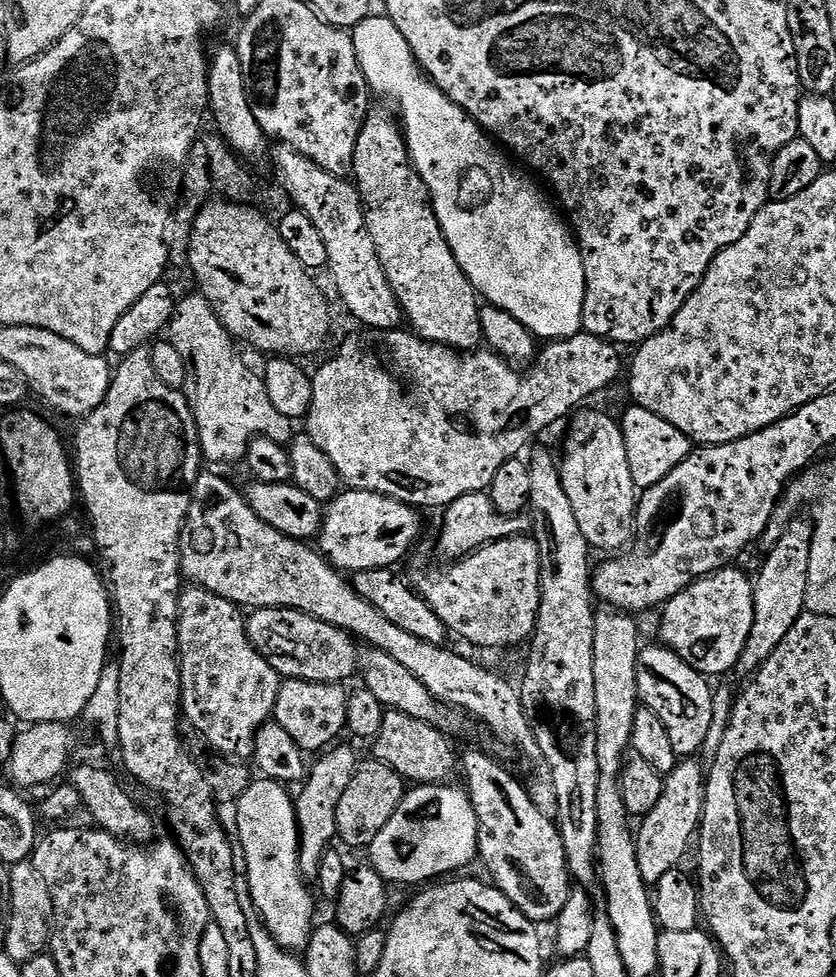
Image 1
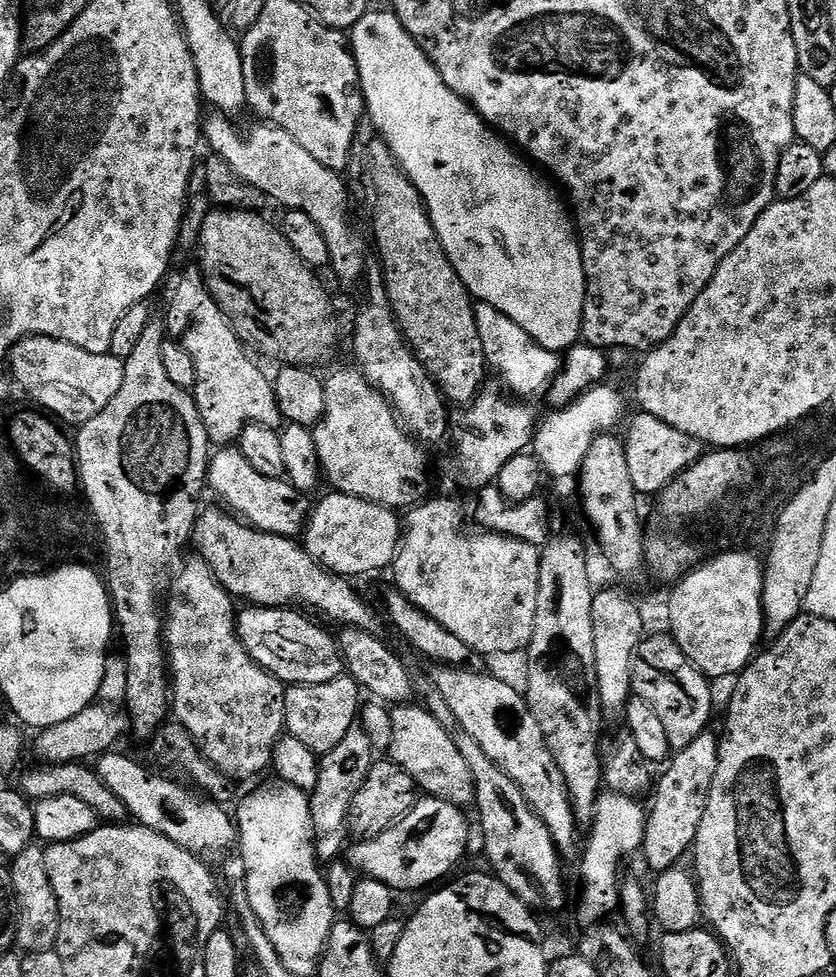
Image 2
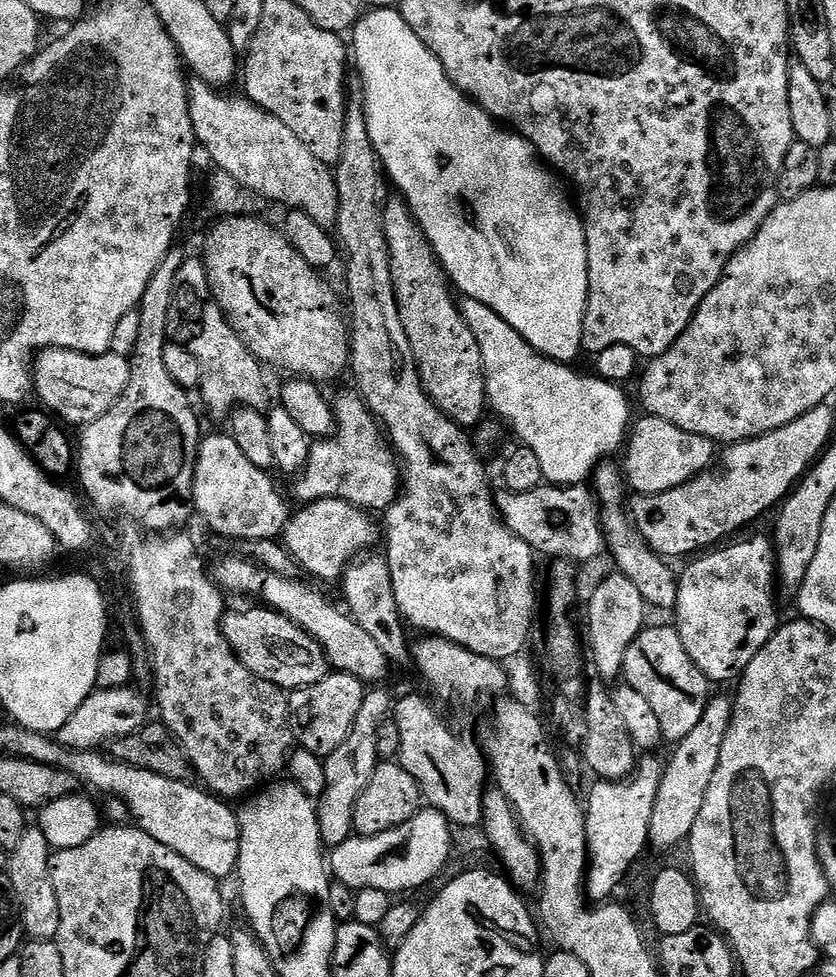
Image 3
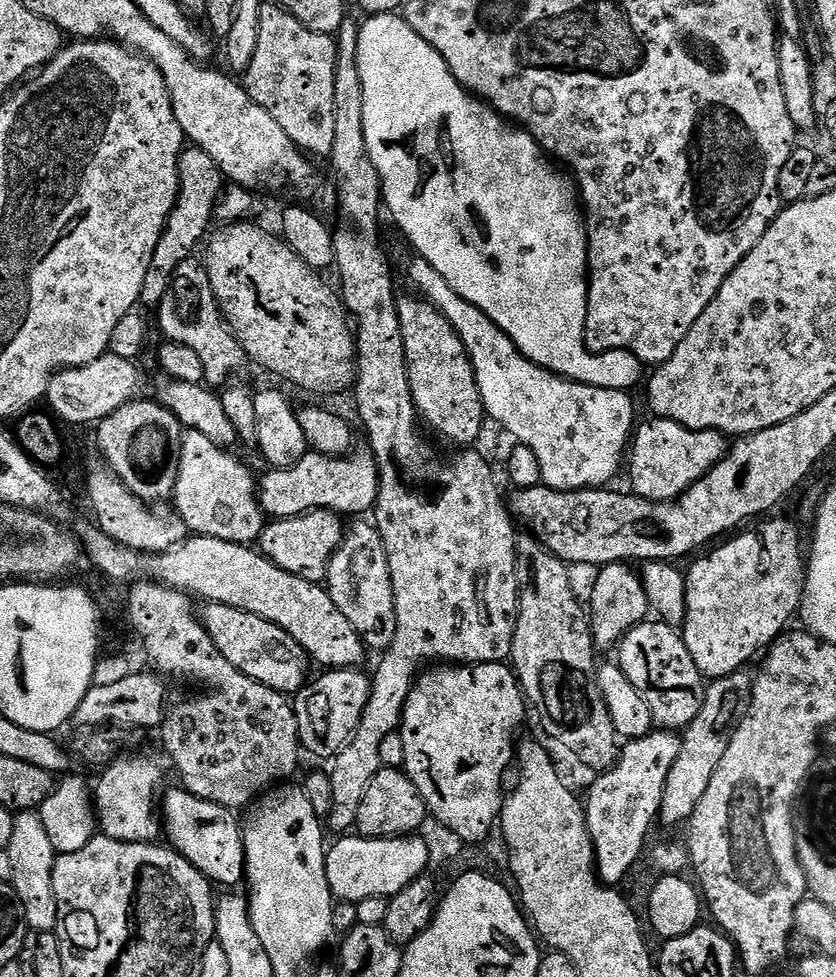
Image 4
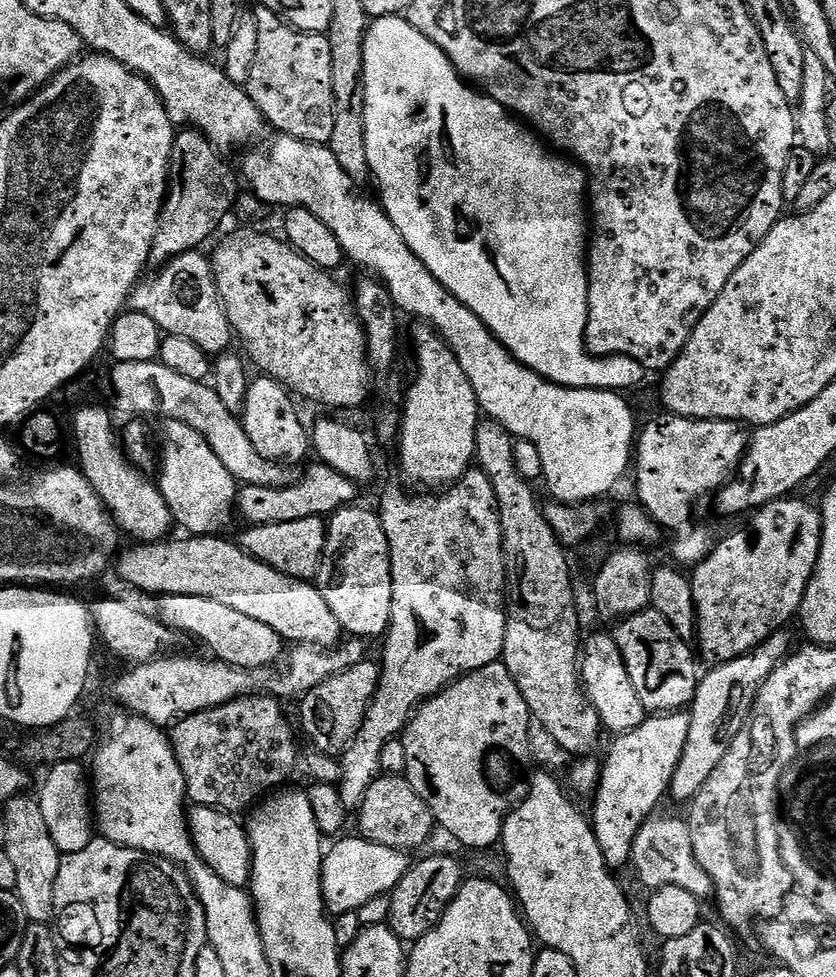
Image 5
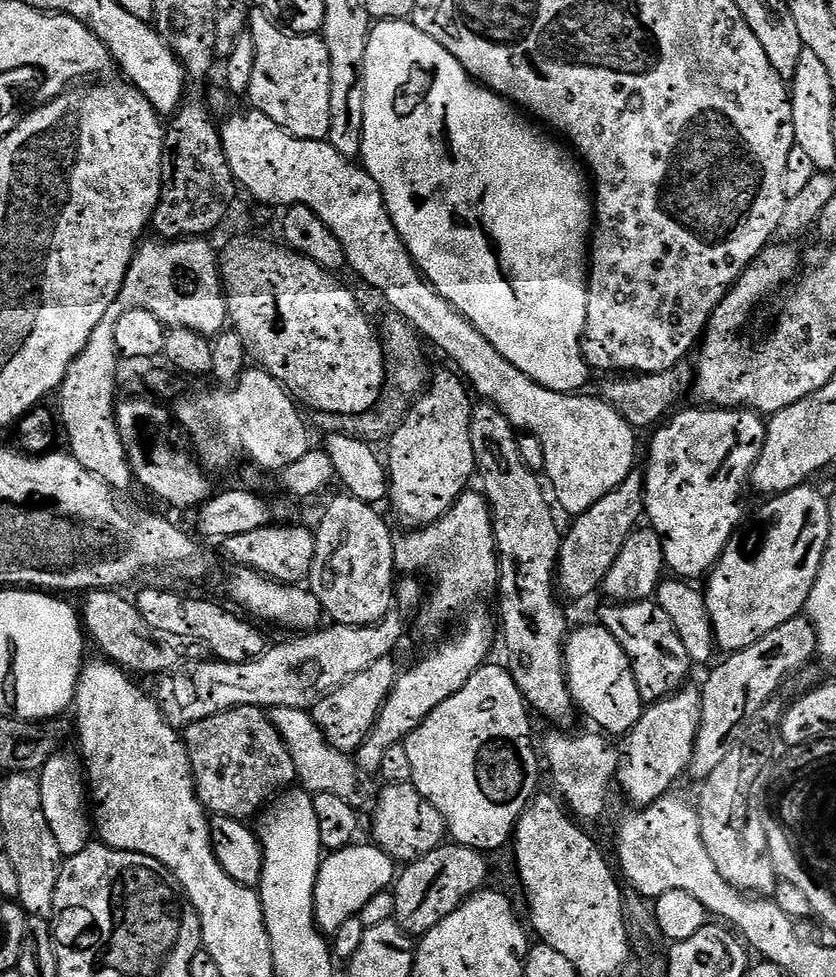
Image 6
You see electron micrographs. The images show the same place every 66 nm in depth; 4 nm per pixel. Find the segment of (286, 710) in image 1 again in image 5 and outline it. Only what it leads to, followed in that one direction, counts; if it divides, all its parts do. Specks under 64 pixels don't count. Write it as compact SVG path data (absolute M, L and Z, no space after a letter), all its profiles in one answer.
M366 658L358 666L345 672L336 672L322 686L314 686L298 701L300 707L299 731L308 735L317 753L333 758L339 757L354 742L362 722L366 718L366 710L372 705L374 694L378 690L381 665Z

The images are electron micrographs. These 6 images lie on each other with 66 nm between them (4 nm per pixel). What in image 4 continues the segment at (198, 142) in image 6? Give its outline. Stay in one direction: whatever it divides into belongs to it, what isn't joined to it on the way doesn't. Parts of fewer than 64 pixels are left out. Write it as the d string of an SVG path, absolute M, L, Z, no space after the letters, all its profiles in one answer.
M195 146L185 147L180 155L180 193L174 202L174 210L170 210L170 218L162 230L162 238L158 238L158 250L154 250L154 258L150 258L150 270L146 270L146 282L142 282L140 304L143 307L156 308L165 303L172 287L172 275L182 266L184 260L193 259L196 247L205 243L209 235L208 227L214 224L216 203L220 201L220 193L226 187L224 171L206 154L206 150Z

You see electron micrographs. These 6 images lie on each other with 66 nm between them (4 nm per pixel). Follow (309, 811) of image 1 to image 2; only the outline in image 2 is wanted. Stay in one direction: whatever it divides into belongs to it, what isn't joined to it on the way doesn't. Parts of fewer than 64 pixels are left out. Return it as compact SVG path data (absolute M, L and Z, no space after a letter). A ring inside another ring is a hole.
M358 726L352 727L346 734L346 738L342 738L342 742L334 746L334 750L323 753L318 786L314 786L308 802L317 860L335 861L341 855L339 852L345 851L350 840L348 835L350 802L354 802L354 794L358 794L362 782L366 782L366 774L370 774L373 763L374 753L370 746L370 738L366 738L366 734ZM344 843L346 843L345 848Z

